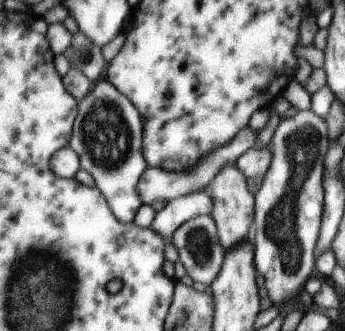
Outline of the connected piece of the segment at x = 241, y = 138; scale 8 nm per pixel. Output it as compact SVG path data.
M248 126L241 128L240 131L233 136L233 139L226 143L222 147L215 148L210 151L207 155L203 156L201 162L195 164L195 167L189 167L186 171L167 171L163 168L158 167L148 167L141 176L140 181L137 184L136 190L140 194L141 203L144 205L150 205L153 200L164 200L166 203L172 199L186 195L187 193L195 193L198 191L204 191L205 188L210 184L212 179L215 179L215 174L219 173L226 165L233 165L239 156L249 150L249 148L254 147L257 132L253 129L249 129Z

